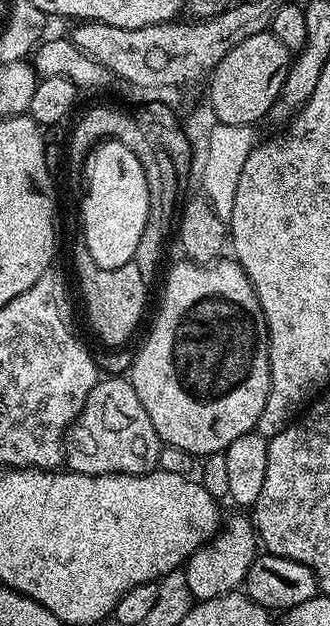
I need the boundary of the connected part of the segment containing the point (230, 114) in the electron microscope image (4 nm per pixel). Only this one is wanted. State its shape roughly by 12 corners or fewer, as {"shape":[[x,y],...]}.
{"shape":[[266,30],[243,38],[208,77],[218,121],[272,113],[291,50]]}

